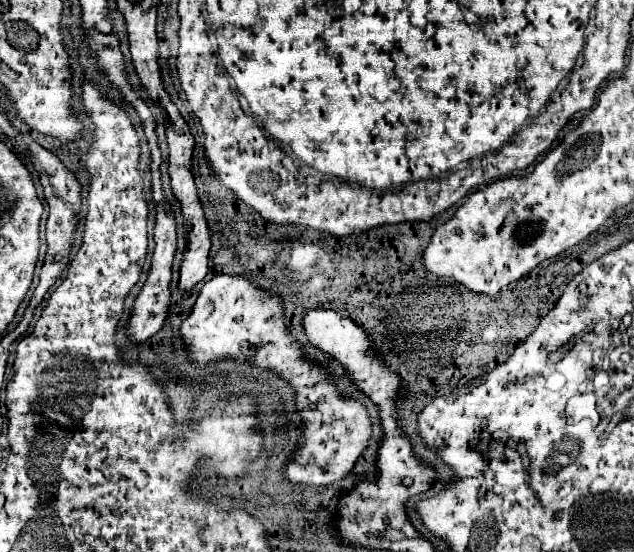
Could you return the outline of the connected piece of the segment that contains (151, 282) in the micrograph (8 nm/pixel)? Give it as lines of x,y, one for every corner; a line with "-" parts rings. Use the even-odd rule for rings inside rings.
158,212
154,242
156,242
156,250
152,256
154,258
152,268
150,268
146,284
142,286
142,290
134,302
134,314
128,320
128,328
126,328
126,334
138,342
156,334
162,328
162,324
170,312
170,280
172,280
172,262
174,262
174,252
176,252
176,220
170,218
168,212

